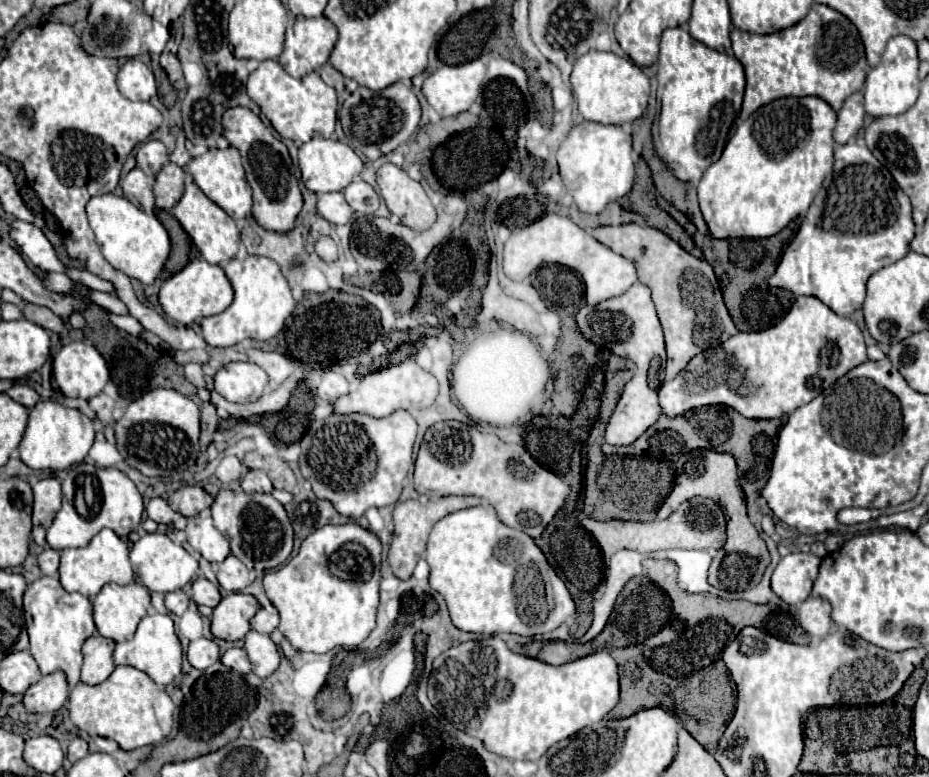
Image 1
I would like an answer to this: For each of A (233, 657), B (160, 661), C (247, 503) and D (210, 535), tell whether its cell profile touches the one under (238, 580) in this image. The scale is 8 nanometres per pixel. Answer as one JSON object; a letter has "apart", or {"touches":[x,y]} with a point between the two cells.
{"A":"apart","B":"apart","C":{"touches":[240,560]},"D":{"touches":[223,560]}}

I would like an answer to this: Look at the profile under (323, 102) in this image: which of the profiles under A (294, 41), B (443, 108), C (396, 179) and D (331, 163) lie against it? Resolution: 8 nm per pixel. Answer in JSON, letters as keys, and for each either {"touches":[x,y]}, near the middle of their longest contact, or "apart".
{"A":{"touches":[294,76]},"B":"apart","C":"apart","D":{"touches":[310,139]}}

